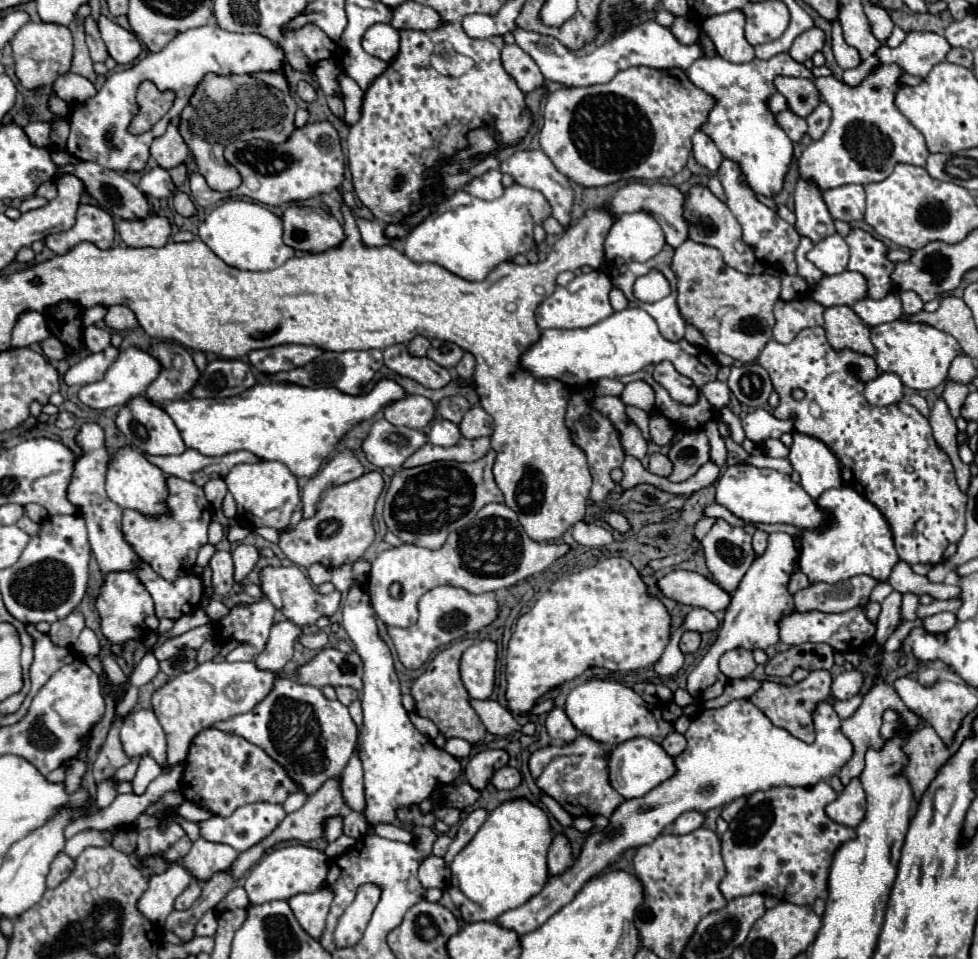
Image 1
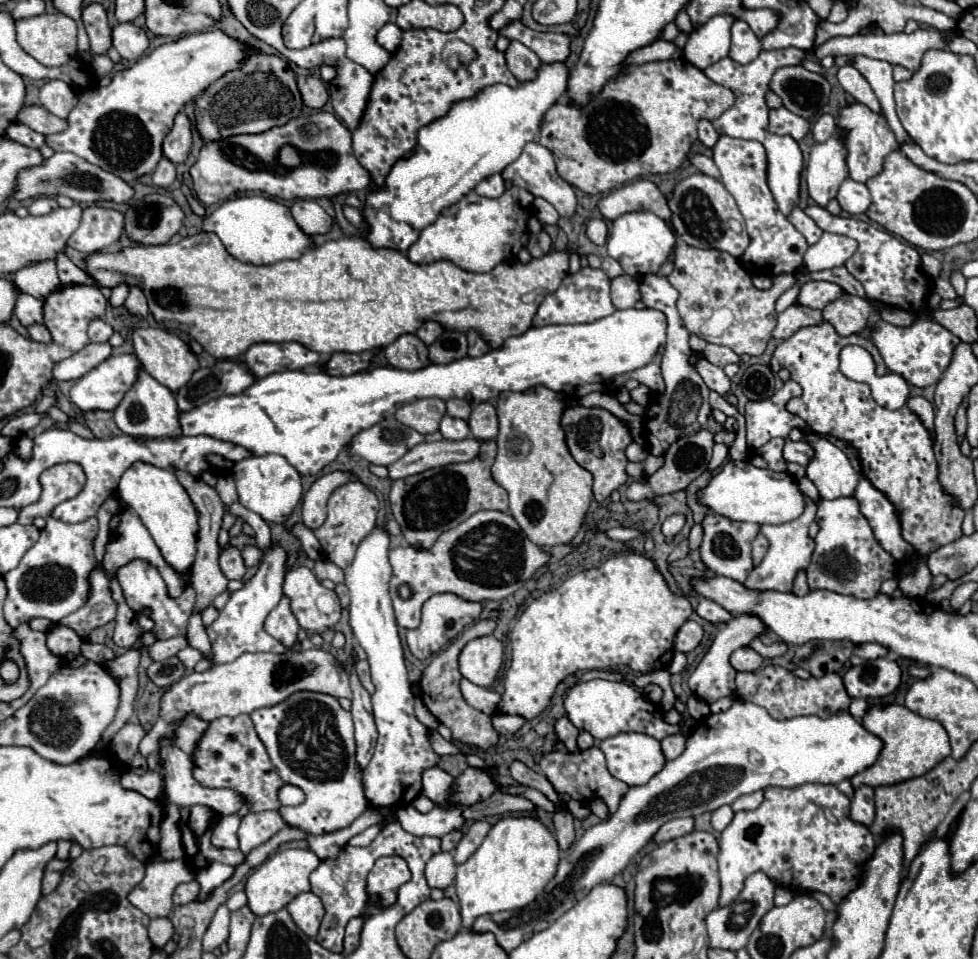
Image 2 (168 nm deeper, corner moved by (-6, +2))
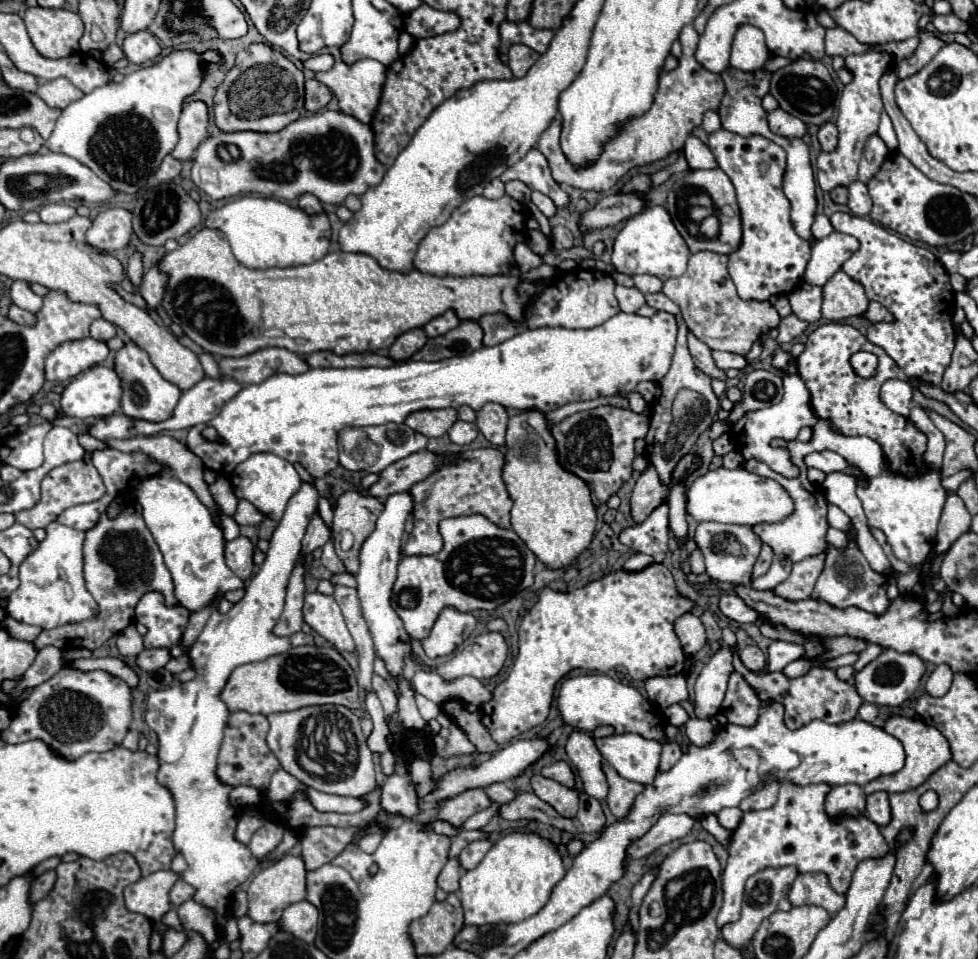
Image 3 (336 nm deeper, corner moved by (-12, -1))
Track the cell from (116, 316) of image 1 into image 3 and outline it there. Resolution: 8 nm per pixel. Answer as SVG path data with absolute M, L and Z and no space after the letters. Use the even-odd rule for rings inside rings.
M156 266L144 274L138 294L148 304L148 310L156 310L160 306L160 300L164 296L164 286L166 286L166 274L162 274Z

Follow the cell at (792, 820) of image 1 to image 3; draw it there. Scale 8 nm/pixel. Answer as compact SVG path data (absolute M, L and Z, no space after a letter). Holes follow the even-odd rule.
M790 782L780 784L778 802L760 812L746 812L744 820L732 832L728 846L728 864L724 868L724 902L718 914L718 926L738 920L746 880L764 868L796 866L802 874L822 872L828 876L830 886L838 894L846 894L856 866L868 858L884 858L890 848L882 838L878 826L866 816L830 818L824 810L824 800L830 792L828 784L796 786Z

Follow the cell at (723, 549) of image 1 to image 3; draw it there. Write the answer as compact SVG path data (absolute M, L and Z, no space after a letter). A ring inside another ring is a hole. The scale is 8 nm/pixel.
M700 522L694 536L698 548L706 560L706 572L712 580L728 582L728 584L744 584L750 586L752 568L760 554L762 540L754 534L750 526L734 526L734 524L718 524L718 522Z

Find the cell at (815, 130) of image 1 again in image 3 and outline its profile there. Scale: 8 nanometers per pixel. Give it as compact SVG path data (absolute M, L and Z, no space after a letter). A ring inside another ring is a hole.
M832 122L822 124L820 130L818 130L818 140L820 140L822 150L826 150L826 152L834 150L836 144L838 144L838 130L836 130L836 126Z

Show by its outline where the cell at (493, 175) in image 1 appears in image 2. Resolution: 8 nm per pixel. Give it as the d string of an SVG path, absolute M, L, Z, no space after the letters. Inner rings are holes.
M498 173L496 175L490 175L484 181L480 181L474 191L478 195L482 195L482 197L500 197L504 193L504 179Z

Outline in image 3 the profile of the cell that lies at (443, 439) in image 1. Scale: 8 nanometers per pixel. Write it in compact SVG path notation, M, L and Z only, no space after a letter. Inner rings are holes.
M456 420L454 426L450 428L448 436L450 436L450 440L454 444L464 446L464 444L470 444L478 436L478 428L476 428L476 424L470 424L470 422L464 422L464 420Z

